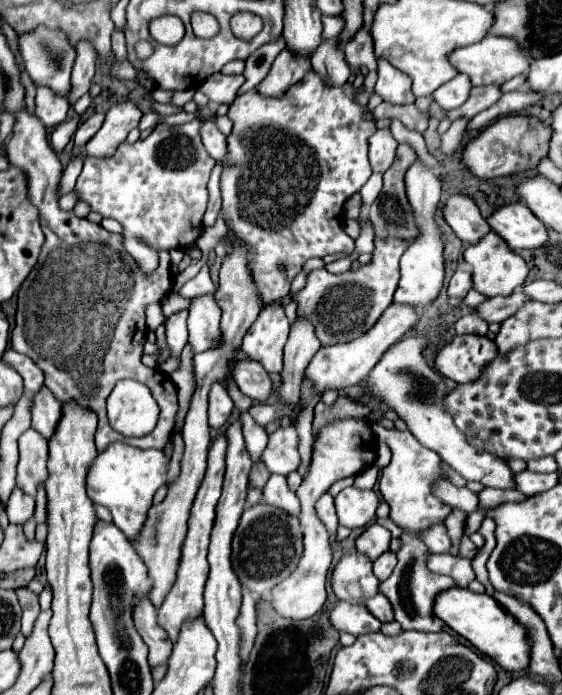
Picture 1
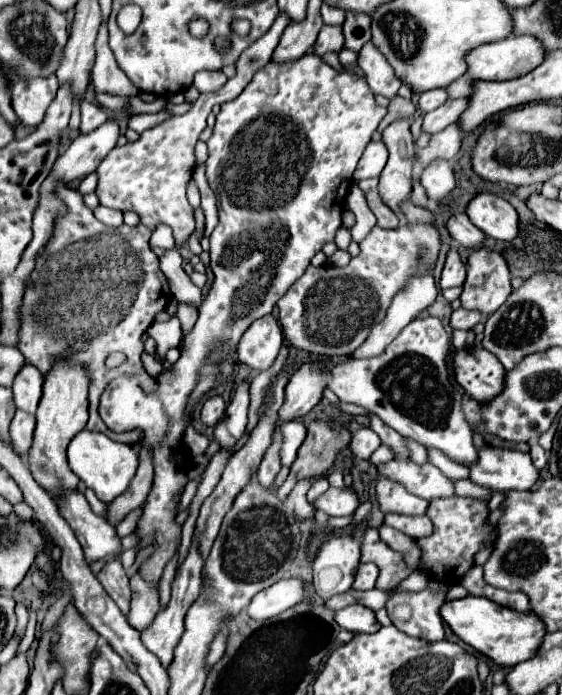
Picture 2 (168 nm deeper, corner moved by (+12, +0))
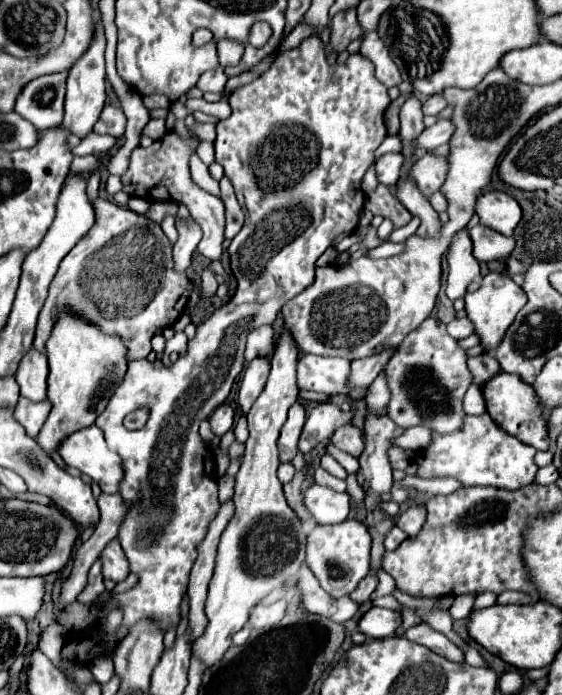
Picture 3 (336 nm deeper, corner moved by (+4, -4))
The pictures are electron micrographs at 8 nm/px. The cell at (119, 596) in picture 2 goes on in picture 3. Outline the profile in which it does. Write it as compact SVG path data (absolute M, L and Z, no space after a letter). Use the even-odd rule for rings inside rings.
M118 538L108 542L108 546L100 552L100 562L102 562L104 578L122 582L128 576L128 560L124 558L124 550Z

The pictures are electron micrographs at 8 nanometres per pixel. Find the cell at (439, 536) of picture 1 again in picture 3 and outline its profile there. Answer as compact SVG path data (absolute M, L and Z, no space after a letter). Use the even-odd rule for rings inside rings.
M414 506L414 508L408 508L406 512L402 512L398 518L396 518L396 526L406 532L408 536L416 536L424 524L424 518L426 518L426 508L424 506Z

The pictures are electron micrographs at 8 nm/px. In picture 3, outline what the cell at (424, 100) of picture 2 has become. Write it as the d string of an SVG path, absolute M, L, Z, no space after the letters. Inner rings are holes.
M434 94L434 96L426 98L424 104L422 104L422 112L424 112L424 114L430 114L430 116L436 116L436 114L438 114L440 110L444 110L444 108L446 108L446 102L444 102L442 94Z

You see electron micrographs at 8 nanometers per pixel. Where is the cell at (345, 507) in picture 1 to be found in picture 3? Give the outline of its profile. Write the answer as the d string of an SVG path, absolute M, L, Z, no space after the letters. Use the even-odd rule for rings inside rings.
M310 484L304 492L304 506L314 516L318 524L338 524L348 518L350 496L346 492L336 492L328 486Z

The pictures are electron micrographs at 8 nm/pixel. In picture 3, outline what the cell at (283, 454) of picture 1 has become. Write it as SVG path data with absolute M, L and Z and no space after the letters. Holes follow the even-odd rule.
M320 402L308 416L298 448L302 454L308 454L316 444L330 440L332 434L346 424L352 424L354 414L352 412L342 412L336 404L332 402Z

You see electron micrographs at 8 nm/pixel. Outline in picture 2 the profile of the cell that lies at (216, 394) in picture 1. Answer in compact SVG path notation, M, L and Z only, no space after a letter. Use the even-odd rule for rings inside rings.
M210 396L204 400L200 408L200 418L206 426L216 426L222 420L224 412L226 412L226 402L222 400L222 396Z

